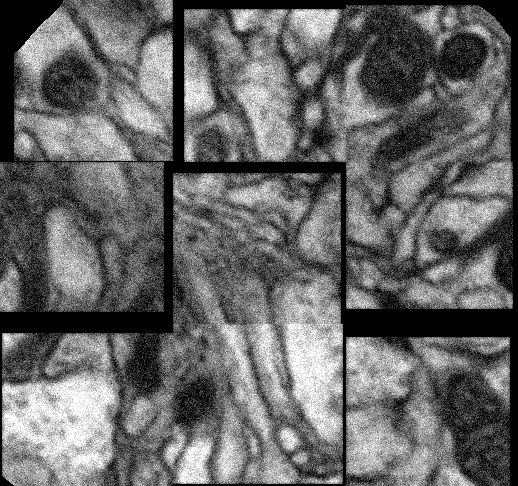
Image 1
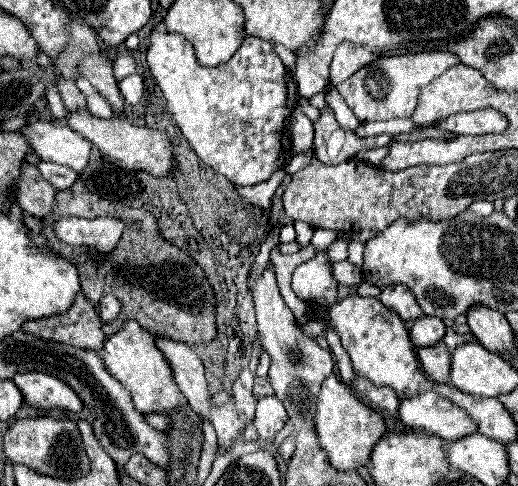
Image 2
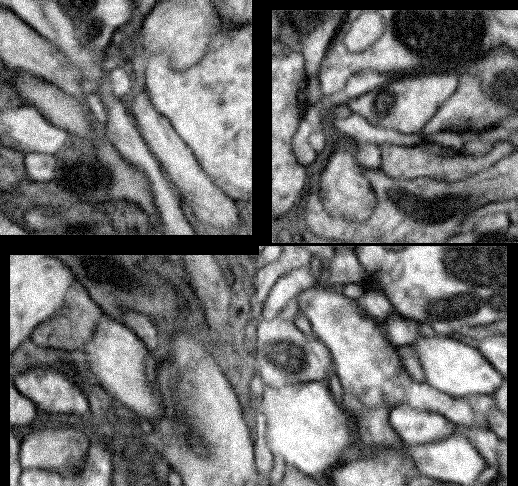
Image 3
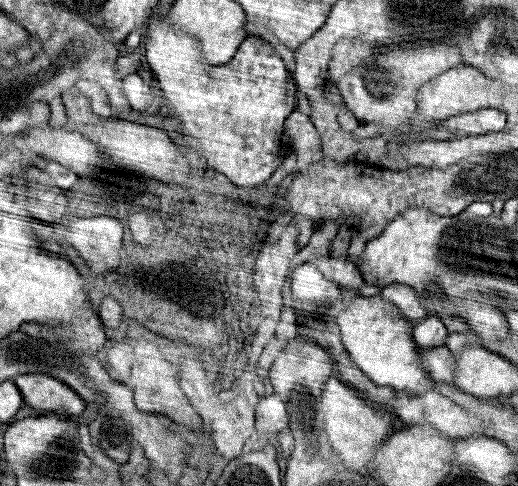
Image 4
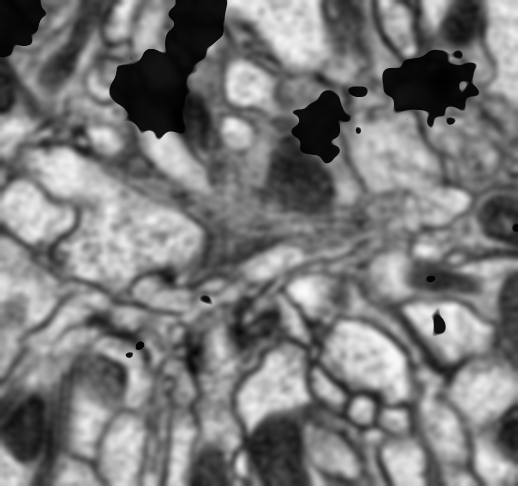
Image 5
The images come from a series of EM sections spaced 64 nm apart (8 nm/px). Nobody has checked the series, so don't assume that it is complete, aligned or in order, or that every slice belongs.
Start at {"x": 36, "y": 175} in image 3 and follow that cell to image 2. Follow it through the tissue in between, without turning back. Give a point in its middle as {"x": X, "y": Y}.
{"x": 62, "y": 177}

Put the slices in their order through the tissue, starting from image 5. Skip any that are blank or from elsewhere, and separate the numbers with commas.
5, 4, 2, 1, 3

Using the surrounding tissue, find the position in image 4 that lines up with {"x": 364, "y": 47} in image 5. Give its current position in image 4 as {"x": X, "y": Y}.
{"x": 69, "y": 361}

